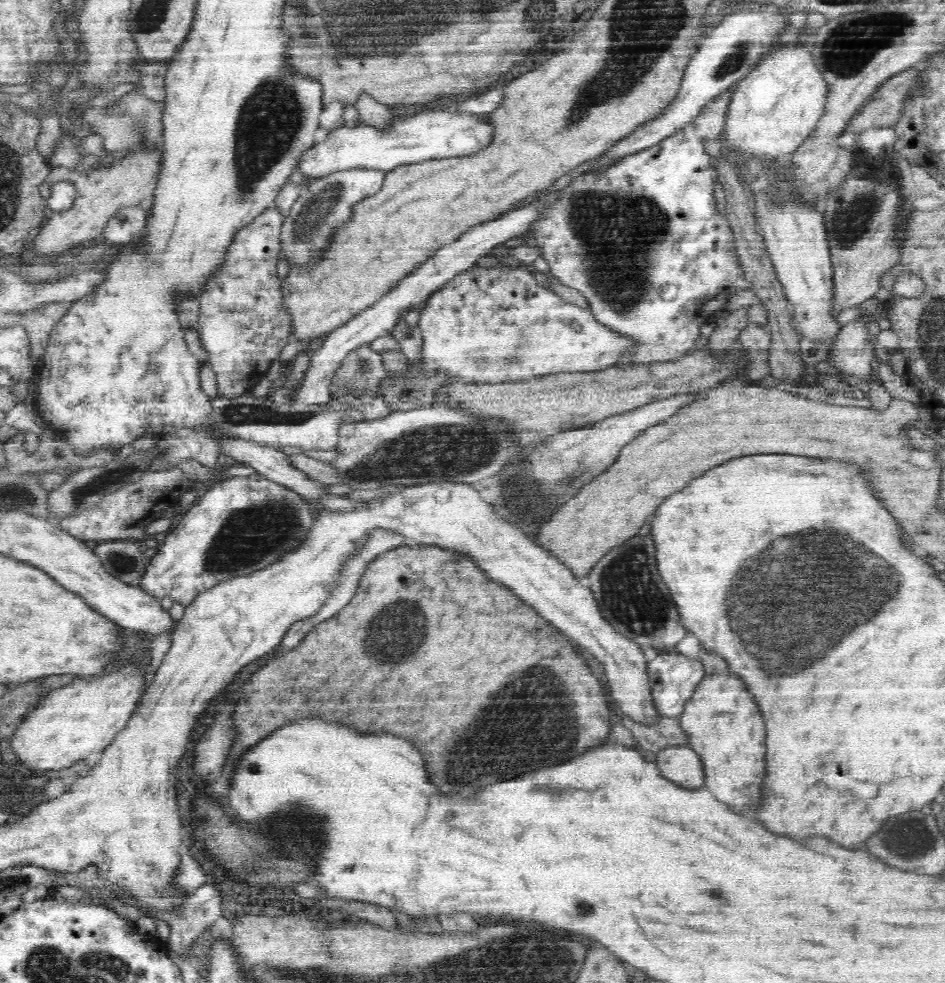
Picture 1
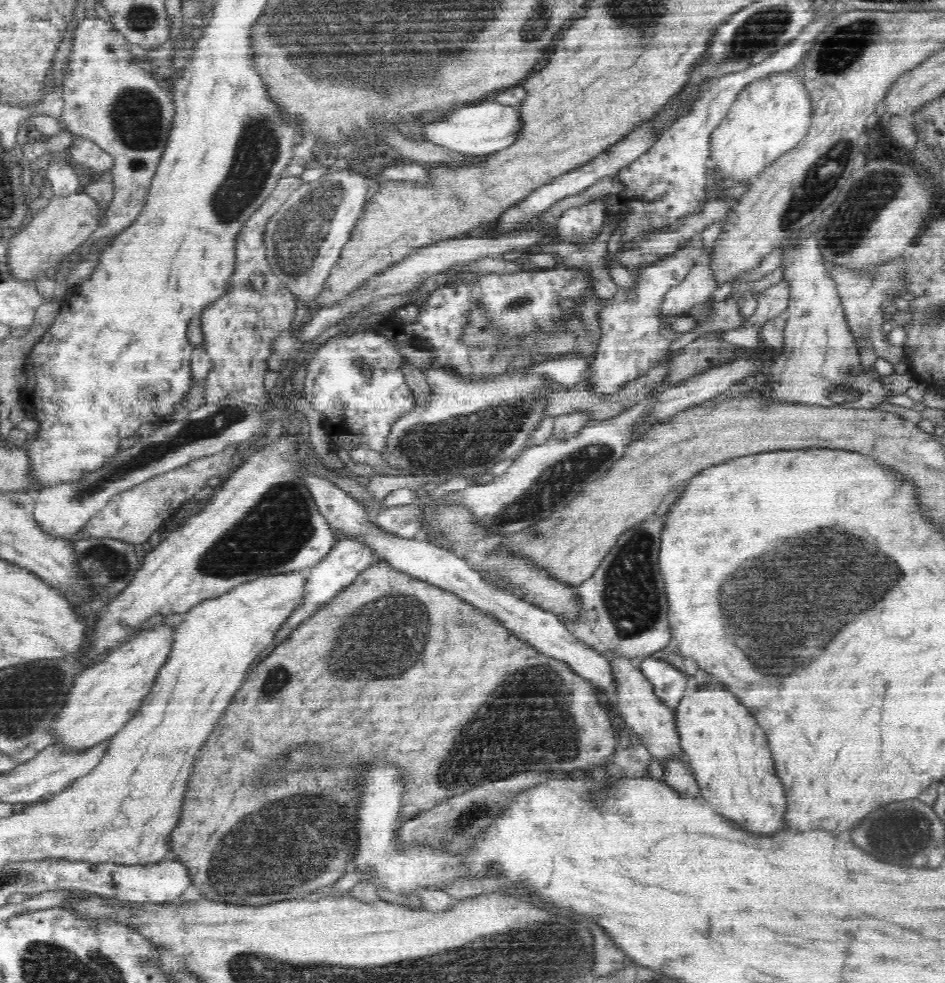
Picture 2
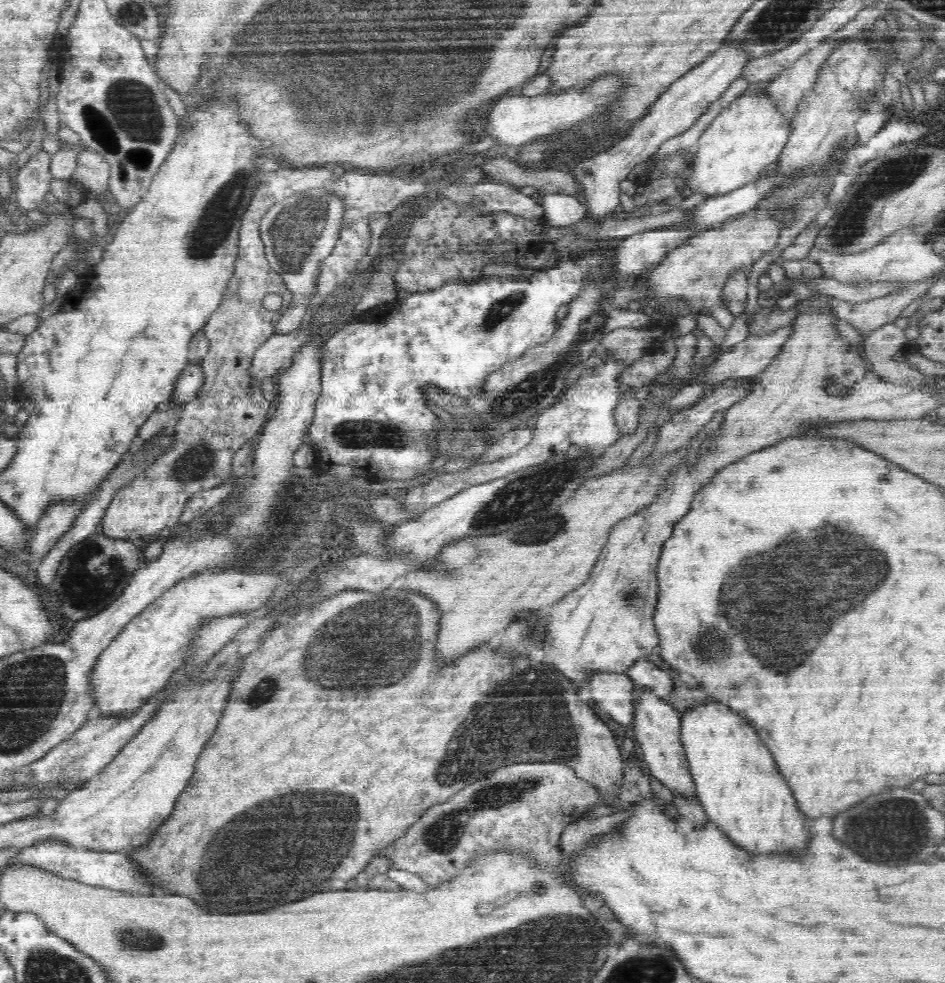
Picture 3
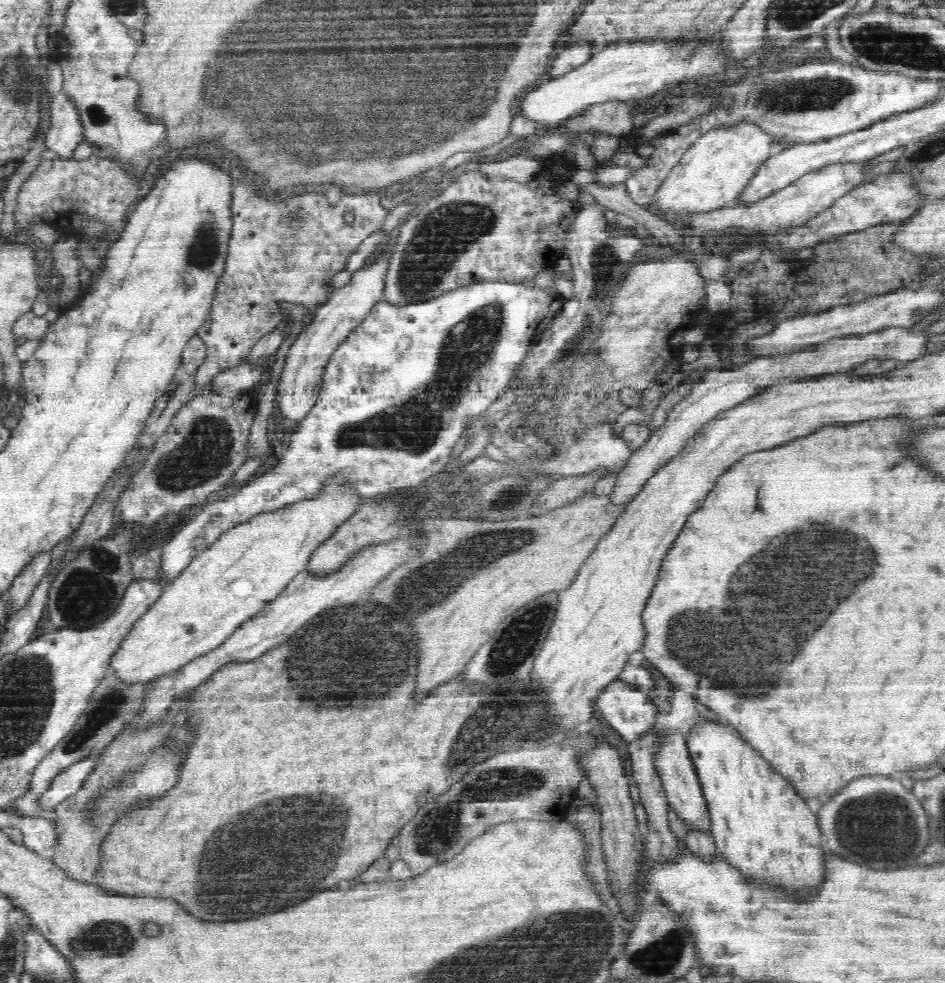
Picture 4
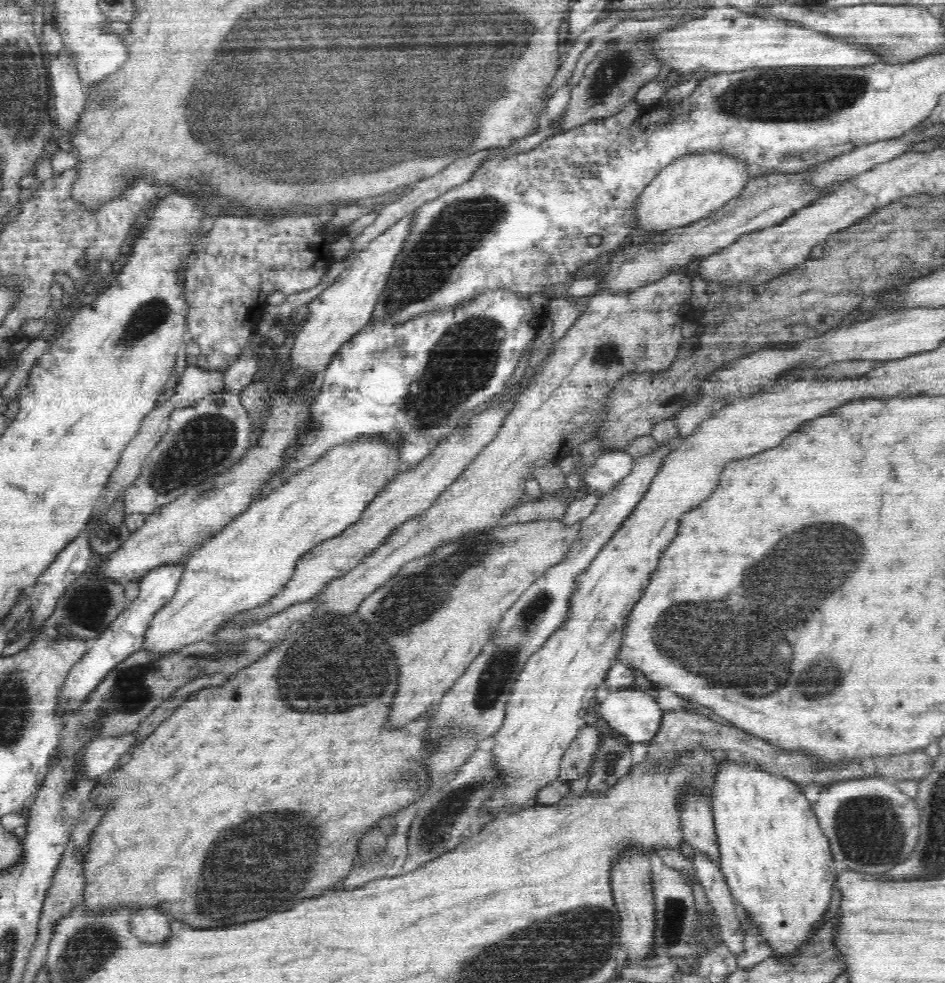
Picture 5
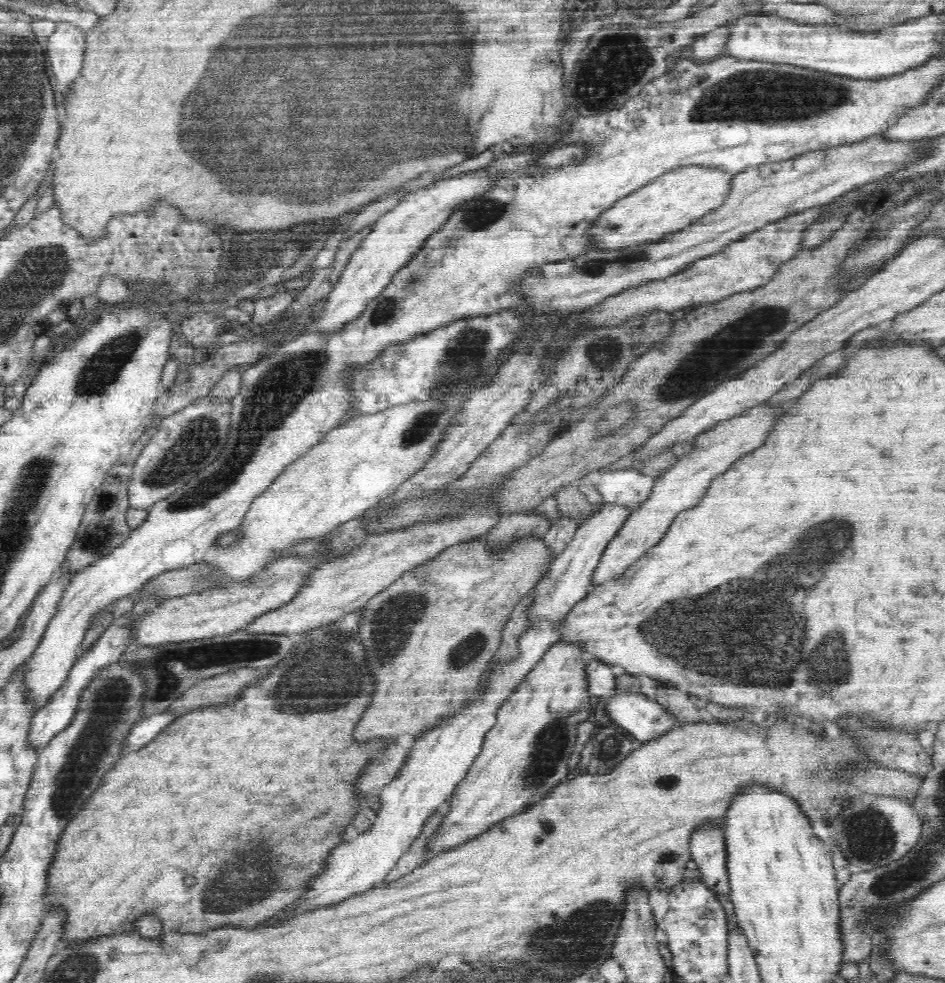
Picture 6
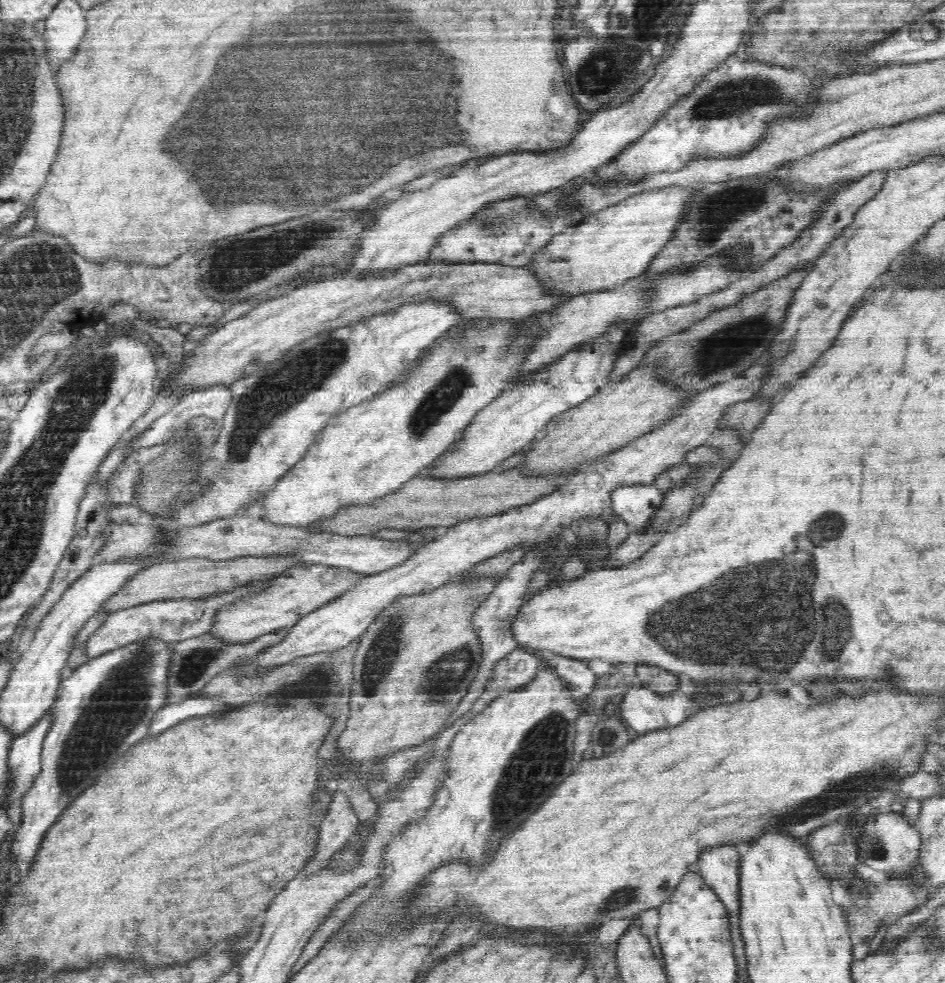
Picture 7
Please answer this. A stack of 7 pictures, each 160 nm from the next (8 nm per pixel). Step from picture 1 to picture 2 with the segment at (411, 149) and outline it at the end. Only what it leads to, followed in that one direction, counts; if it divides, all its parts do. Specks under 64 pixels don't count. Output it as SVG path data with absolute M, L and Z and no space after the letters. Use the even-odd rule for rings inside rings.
M485 100L472 106L460 107L450 118L442 122L429 123L425 126L425 138L434 144L457 150L468 155L491 155L511 147L523 136L526 118L523 118L523 107L497 100Z

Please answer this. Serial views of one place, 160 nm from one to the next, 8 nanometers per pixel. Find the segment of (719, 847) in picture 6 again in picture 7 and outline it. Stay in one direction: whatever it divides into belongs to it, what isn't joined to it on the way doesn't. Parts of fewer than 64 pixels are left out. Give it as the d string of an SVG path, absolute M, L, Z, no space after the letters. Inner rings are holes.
M735 846L708 849L699 858L700 876L726 905L729 914L738 917L742 906L742 860Z

